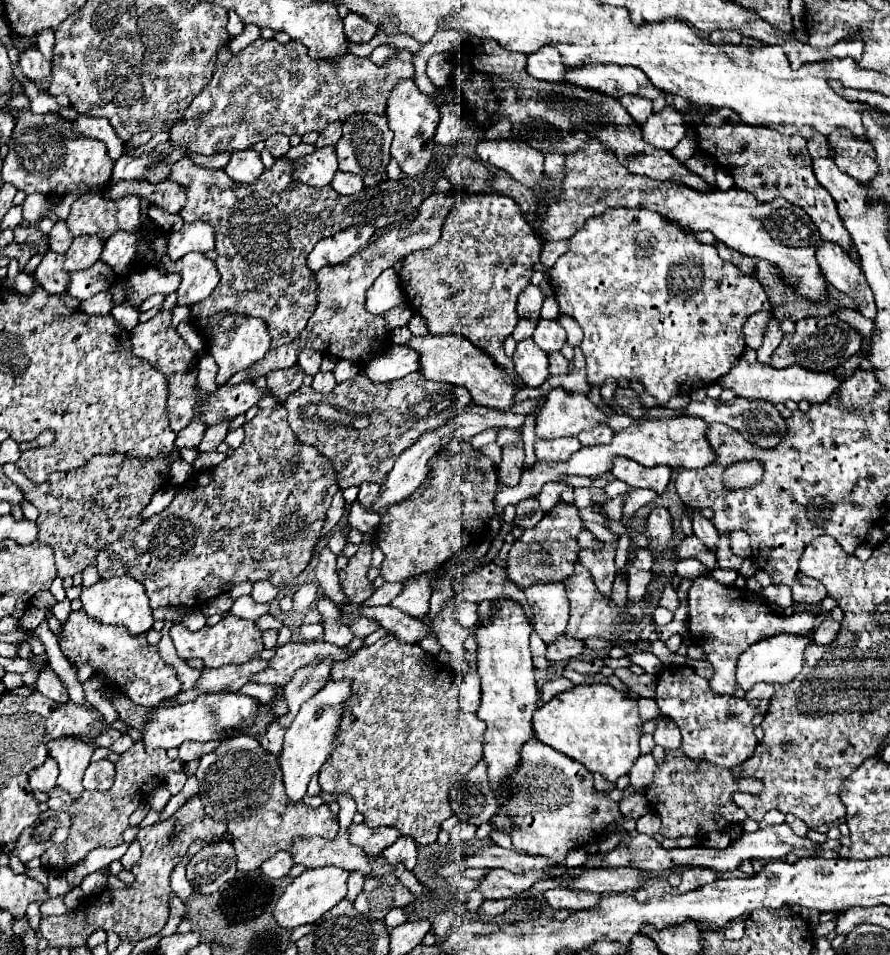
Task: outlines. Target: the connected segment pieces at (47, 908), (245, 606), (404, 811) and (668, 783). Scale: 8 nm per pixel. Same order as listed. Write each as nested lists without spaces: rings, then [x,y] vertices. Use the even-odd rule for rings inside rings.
[[[63,897],[49,899],[41,905],[41,915],[61,915],[61,913],[69,913],[69,909],[63,903]]]
[[[251,595],[235,599],[231,605],[231,615],[241,617],[241,619],[251,619],[251,621],[265,615],[267,611],[269,611],[269,603],[257,603],[257,601],[253,601]]]
[[[387,633],[377,643],[369,645],[369,647],[361,647],[349,659],[335,663],[331,667],[329,681],[341,681],[341,679],[351,679],[351,697],[345,703],[345,711],[343,711],[341,725],[339,725],[339,731],[337,731],[335,749],[327,757],[327,761],[323,763],[323,767],[319,769],[319,785],[321,785],[321,789],[327,791],[327,793],[343,793],[343,795],[353,797],[353,801],[357,803],[357,811],[363,813],[365,825],[369,825],[369,827],[387,825],[387,827],[395,827],[405,837],[413,837],[417,841],[417,845],[431,845],[431,843],[435,843],[437,833],[441,831],[439,825],[447,817],[453,815],[451,805],[449,805],[449,789],[459,779],[463,779],[481,761],[481,733],[485,731],[485,723],[475,713],[461,713],[461,709],[459,709],[457,681],[461,679],[461,673],[457,673],[451,665],[441,663],[435,655],[425,653],[417,643],[415,645],[401,643],[393,633]]]
[[[668,750],[665,761],[657,763],[655,779],[645,789],[651,809],[661,817],[661,833],[669,839],[677,837],[705,837],[713,831],[723,831],[731,823],[747,819],[745,811],[733,803],[735,791],[761,793],[761,781],[753,777],[735,779],[731,769],[721,769],[715,763],[693,761],[682,750]]]

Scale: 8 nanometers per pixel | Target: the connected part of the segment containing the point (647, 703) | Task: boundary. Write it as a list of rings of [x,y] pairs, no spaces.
[[[641,697],[641,699],[639,699],[639,715],[641,715],[643,721],[647,721],[647,719],[657,719],[661,713],[659,713],[659,707],[657,707],[655,699],[645,699],[645,697]]]

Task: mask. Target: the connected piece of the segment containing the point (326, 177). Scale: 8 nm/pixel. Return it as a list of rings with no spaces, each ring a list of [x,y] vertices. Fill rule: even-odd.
[[[333,147],[315,149],[311,155],[305,155],[293,163],[293,177],[311,187],[329,185],[335,171],[337,171],[337,157]]]

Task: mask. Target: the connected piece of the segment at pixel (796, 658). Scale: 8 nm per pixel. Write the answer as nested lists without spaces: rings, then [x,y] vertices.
[[[777,635],[777,637],[767,637],[765,641],[757,641],[751,645],[747,651],[741,653],[737,661],[737,685],[745,691],[749,691],[755,683],[789,683],[797,677],[797,673],[803,667],[803,651],[807,647],[809,639],[801,635]]]

